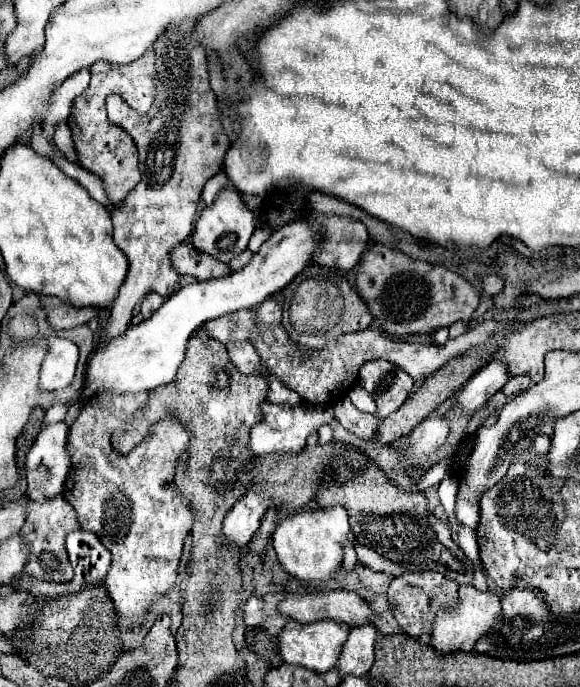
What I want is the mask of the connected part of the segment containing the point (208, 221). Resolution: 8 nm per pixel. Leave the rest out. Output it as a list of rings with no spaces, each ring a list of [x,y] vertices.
[[[226,186],[216,194],[214,204],[200,214],[192,234],[192,242],[196,250],[228,264],[230,260],[234,260],[238,254],[242,254],[248,248],[248,240],[252,232],[254,232],[254,216],[242,202],[242,194],[234,186]]]

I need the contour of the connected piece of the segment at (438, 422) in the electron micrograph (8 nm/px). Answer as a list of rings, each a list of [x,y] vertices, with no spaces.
[[[436,414],[436,416],[428,416],[426,420],[422,420],[414,432],[408,438],[408,450],[404,456],[404,464],[408,468],[428,468],[432,464],[438,448],[446,442],[450,432],[450,420],[444,414]]]

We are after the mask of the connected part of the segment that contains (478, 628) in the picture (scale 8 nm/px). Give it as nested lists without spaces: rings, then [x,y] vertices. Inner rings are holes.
[[[460,586],[460,602],[458,606],[452,608],[444,608],[436,614],[434,618],[434,628],[430,634],[430,644],[444,654],[452,654],[452,652],[472,652],[474,642],[484,636],[490,626],[494,624],[494,620],[498,620],[502,616],[502,608],[500,608],[500,598],[494,592],[480,592],[474,586]]]

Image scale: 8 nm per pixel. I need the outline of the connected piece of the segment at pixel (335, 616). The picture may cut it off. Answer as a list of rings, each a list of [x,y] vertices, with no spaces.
[[[346,590],[290,594],[280,602],[278,610],[300,624],[328,618],[348,626],[364,626],[374,620],[374,612],[368,608],[368,604],[360,596]]]

